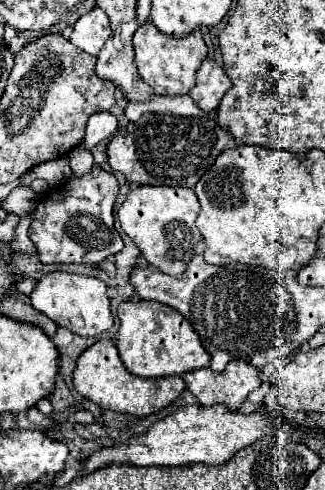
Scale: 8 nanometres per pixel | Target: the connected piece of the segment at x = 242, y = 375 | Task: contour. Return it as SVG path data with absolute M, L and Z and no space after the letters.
M229 361L229 365L225 367L225 371L221 373L215 373L213 369L205 367L205 369L197 369L197 371L189 371L183 375L183 381L187 385L187 389L199 399L199 403L203 407L211 407L211 405L229 405L229 409L239 409L245 401L247 401L247 395L257 389L261 385L261 369L255 369L253 365L245 363L245 361Z

